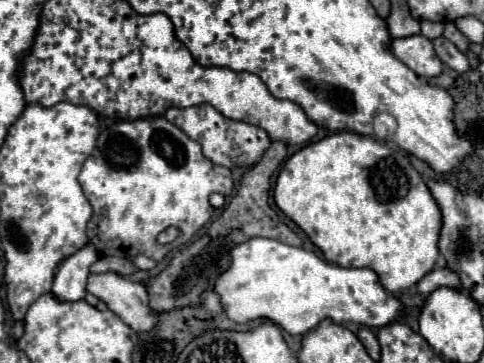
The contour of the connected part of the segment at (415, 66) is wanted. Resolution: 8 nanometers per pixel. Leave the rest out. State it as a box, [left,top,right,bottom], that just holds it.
[392,35,442,77]

